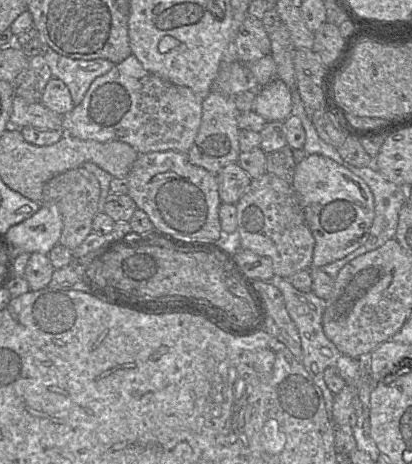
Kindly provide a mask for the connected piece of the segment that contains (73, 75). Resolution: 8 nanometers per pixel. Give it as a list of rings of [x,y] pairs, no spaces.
[[[46,47],[43,56],[51,69],[52,77],[62,80],[68,87],[75,106],[82,102],[91,83],[115,65],[107,59],[72,59],[50,47]]]

